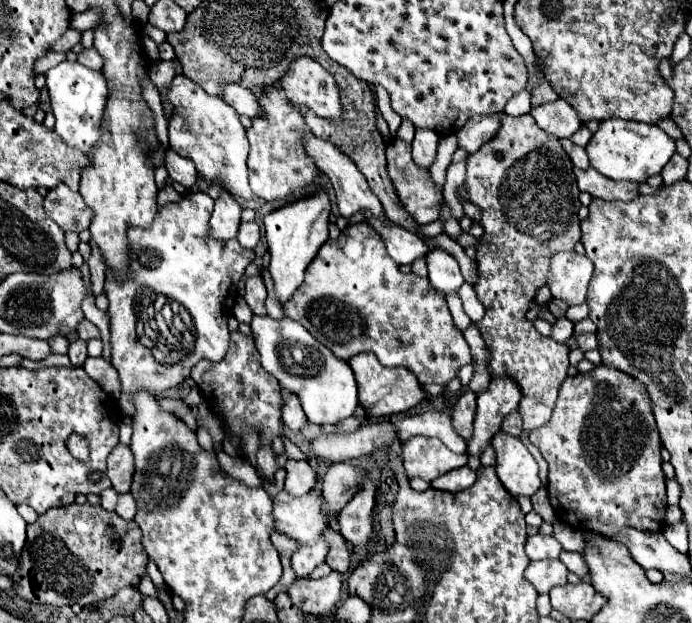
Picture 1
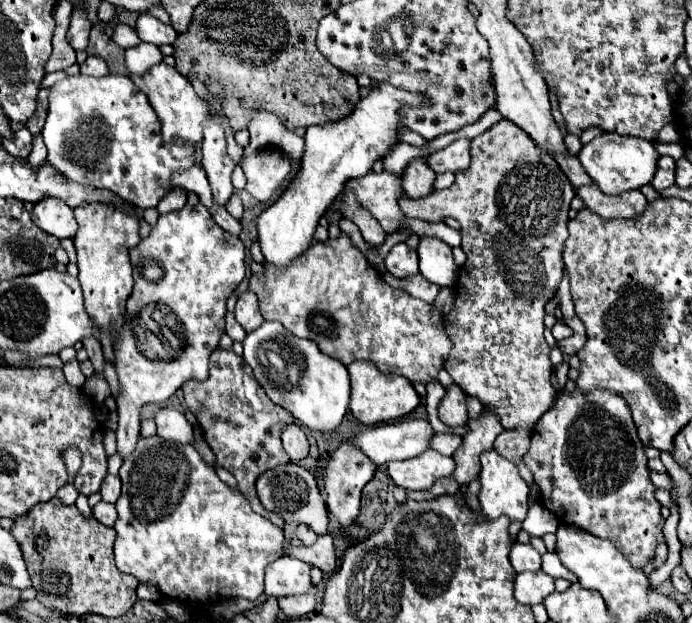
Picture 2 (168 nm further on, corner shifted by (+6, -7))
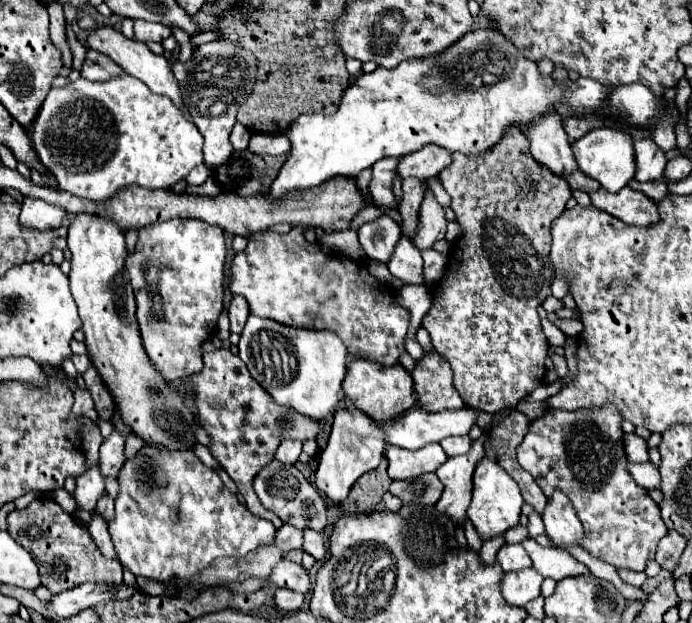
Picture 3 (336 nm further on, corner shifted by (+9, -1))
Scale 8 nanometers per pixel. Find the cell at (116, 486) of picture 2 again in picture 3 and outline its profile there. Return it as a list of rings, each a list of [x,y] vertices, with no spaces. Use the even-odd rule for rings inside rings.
[[[102,494],[102,498],[98,500],[96,514],[98,514],[104,522],[110,522],[110,518],[114,518],[114,500],[112,500],[108,494]]]

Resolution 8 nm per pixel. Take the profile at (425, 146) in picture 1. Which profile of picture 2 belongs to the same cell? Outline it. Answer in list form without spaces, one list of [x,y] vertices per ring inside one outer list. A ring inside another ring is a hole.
[[[415,158],[403,172],[403,188],[409,198],[421,198],[433,192],[435,172],[425,164],[425,158]]]

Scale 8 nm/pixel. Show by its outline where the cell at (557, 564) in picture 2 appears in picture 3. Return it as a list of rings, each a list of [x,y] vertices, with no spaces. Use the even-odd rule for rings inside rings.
[[[524,538],[522,546],[530,554],[534,568],[544,576],[544,578],[554,578],[556,582],[570,578],[570,576],[582,576],[588,574],[588,566],[572,558],[566,550],[554,548],[542,548],[534,538]]]

